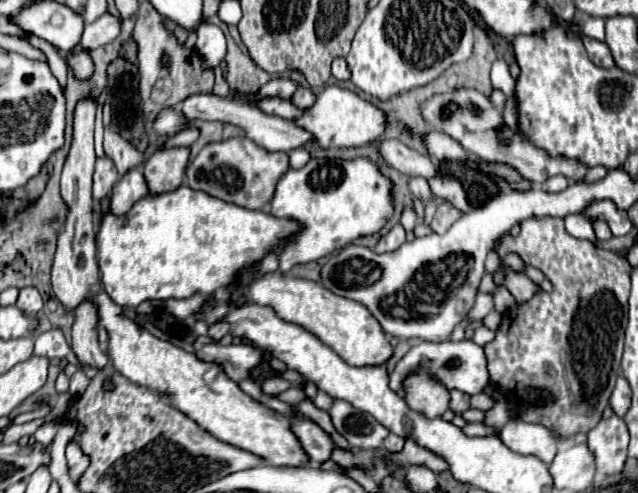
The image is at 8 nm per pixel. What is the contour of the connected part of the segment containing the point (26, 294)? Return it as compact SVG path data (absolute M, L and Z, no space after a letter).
M26 287L26 289L20 289L16 307L22 309L26 315L36 315L38 311L44 309L44 303L42 303L40 293L34 287Z

